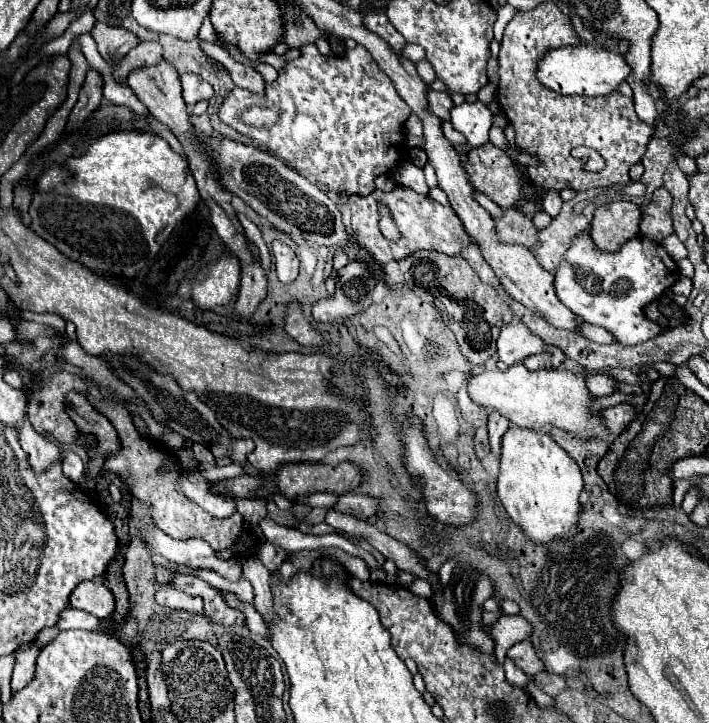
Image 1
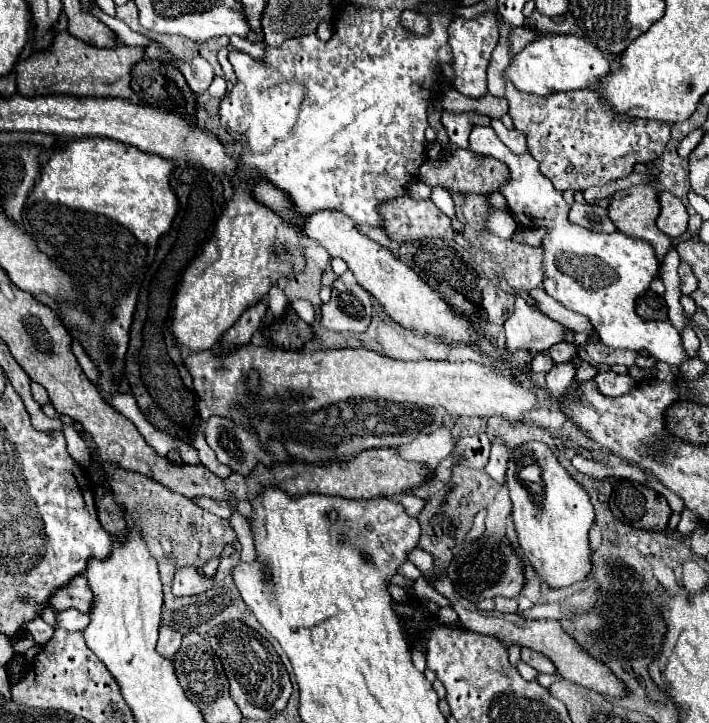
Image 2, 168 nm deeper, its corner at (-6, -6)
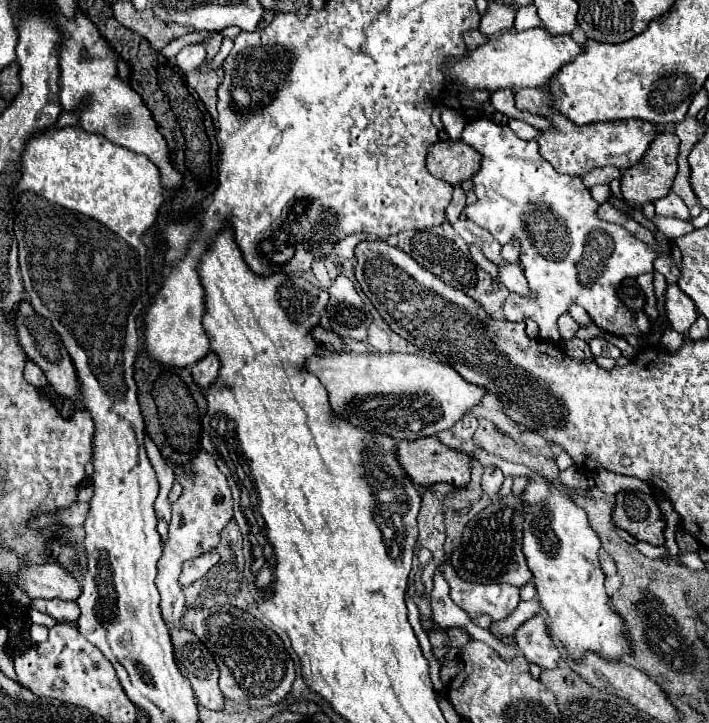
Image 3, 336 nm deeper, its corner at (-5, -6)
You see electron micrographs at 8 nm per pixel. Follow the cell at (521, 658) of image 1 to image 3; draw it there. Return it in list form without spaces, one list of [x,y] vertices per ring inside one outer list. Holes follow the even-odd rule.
[[[534,615],[526,623],[522,623],[520,629],[514,633],[514,639],[530,663],[536,663],[542,669],[556,667],[560,659],[560,649],[548,635],[546,619],[542,615]]]

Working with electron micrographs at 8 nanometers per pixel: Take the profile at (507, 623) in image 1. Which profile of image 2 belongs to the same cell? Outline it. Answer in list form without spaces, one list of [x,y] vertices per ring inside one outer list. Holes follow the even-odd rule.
[[[415,547],[411,553],[407,553],[409,561],[421,571],[421,573],[433,573],[435,571],[435,579],[431,577],[431,587],[441,593],[443,597],[447,597],[451,601],[451,607],[457,611],[459,615],[459,623],[469,629],[469,631],[475,631],[475,633],[481,633],[481,635],[489,635],[489,637],[495,637],[499,639],[499,643],[503,643],[505,647],[511,647],[511,645],[519,645],[519,647],[531,647],[539,653],[543,653],[545,657],[549,657],[553,661],[553,665],[557,667],[559,675],[567,681],[573,681],[577,685],[583,685],[587,689],[595,689],[599,693],[605,693],[609,697],[621,697],[623,695],[623,683],[619,679],[615,679],[615,675],[599,661],[591,659],[583,649],[579,649],[579,645],[567,635],[563,633],[559,621],[549,621],[549,619],[525,619],[525,617],[519,617],[517,613],[499,613],[499,611],[481,611],[475,603],[463,599],[461,595],[455,595],[455,589],[451,585],[451,579],[447,577],[445,571],[441,571],[435,561],[433,561],[433,555]]]

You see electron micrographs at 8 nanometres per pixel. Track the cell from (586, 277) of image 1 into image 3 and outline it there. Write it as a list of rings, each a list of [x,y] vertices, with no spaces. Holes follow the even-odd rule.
[[[474,119],[472,123],[468,123],[468,125],[464,127],[464,131],[462,131],[462,141],[464,141],[466,145],[470,145],[472,149],[476,149],[476,151],[482,155],[480,169],[474,173],[476,203],[464,209],[464,211],[466,211],[466,217],[468,217],[470,221],[478,223],[480,227],[488,229],[498,243],[510,243],[510,241],[514,241],[514,239],[520,241],[520,265],[522,265],[524,275],[526,275],[526,279],[528,279],[528,287],[530,287],[530,291],[534,293],[532,297],[522,297],[522,295],[518,295],[518,293],[510,293],[508,299],[504,301],[504,315],[506,315],[506,319],[508,319],[508,321],[524,321],[524,317],[532,317],[532,319],[538,323],[538,327],[540,327],[540,337],[546,339],[546,341],[556,341],[556,321],[558,321],[558,317],[560,317],[562,313],[566,313],[572,303],[576,303],[576,305],[584,307],[586,313],[590,315],[590,319],[592,319],[600,329],[604,329],[604,331],[608,331],[608,333],[614,333],[614,335],[620,335],[620,337],[626,337],[626,335],[646,335],[646,333],[650,331],[650,319],[648,319],[648,315],[638,315],[638,319],[634,319],[632,311],[626,309],[626,307],[620,303],[620,299],[616,297],[616,287],[618,287],[620,281],[626,279],[626,277],[638,277],[638,275],[642,275],[642,273],[652,273],[652,269],[654,269],[654,267],[652,267],[654,259],[656,259],[658,255],[666,255],[668,243],[656,241],[656,245],[650,247],[650,245],[646,245],[644,241],[636,239],[636,237],[634,237],[628,229],[624,229],[622,225],[618,225],[618,223],[608,223],[608,221],[600,221],[598,215],[596,215],[598,203],[592,199],[592,195],[590,195],[590,191],[586,189],[586,185],[582,185],[582,179],[556,173],[556,169],[540,155],[540,151],[538,151],[538,141],[524,141],[524,139],[520,139],[508,125],[498,125],[498,123],[488,121],[488,119]]]

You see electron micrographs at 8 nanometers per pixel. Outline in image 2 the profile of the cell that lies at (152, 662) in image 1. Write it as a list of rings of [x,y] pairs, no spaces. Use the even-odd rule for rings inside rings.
[[[161,627],[159,629],[159,643],[157,643],[157,653],[159,655],[173,661],[175,653],[179,651],[179,645],[181,645],[181,635],[177,631],[173,631],[171,627]]]

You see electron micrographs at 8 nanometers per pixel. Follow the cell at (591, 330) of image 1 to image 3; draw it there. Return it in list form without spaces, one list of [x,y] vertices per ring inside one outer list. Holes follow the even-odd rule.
[[[516,263],[498,265],[498,279],[508,287],[508,291],[514,291],[514,293],[520,293],[520,295],[530,293],[530,289],[526,285],[526,277],[524,277],[520,265],[516,265]]]

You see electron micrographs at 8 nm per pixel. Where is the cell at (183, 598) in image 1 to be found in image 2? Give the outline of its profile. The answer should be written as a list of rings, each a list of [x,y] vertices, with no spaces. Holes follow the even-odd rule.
[[[185,567],[175,573],[171,591],[173,591],[173,597],[193,597],[211,589],[211,585],[213,585],[213,579],[199,575],[193,567]]]

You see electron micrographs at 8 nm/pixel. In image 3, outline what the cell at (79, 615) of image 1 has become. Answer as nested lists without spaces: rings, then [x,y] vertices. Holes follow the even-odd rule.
[[[32,599],[32,607],[52,615],[54,619],[70,619],[76,621],[80,615],[80,609],[76,605],[76,601],[58,601],[58,599]]]

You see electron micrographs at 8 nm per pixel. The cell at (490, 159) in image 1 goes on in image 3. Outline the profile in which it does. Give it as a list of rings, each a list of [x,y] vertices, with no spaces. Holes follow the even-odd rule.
[[[436,141],[426,157],[426,167],[434,177],[458,185],[474,175],[480,167],[480,153],[462,141]]]

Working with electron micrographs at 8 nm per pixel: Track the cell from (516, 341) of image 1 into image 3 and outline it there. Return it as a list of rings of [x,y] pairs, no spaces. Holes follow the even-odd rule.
[[[564,313],[564,315],[558,319],[558,327],[560,327],[562,339],[572,339],[572,337],[576,335],[576,331],[580,329],[580,323],[576,323],[568,313]]]

